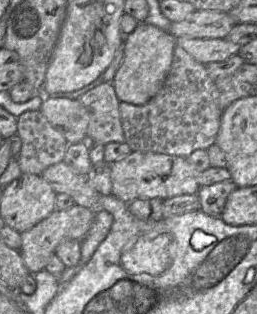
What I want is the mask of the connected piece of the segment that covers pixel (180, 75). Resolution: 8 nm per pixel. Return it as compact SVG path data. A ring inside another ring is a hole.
M177 44L169 73L159 92L144 105L120 102L119 112L125 142L133 152L154 152L181 157L187 157L198 149L207 149L215 143L223 113L218 106L215 82L208 75L205 65L197 62Z

